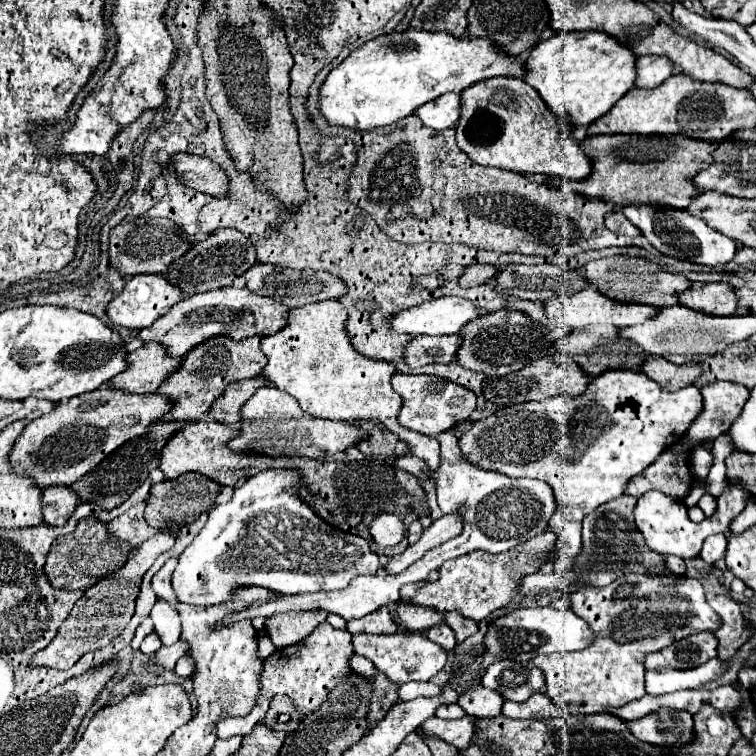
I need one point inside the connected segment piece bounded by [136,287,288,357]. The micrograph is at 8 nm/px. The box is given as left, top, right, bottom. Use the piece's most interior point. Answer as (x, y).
(238, 313)

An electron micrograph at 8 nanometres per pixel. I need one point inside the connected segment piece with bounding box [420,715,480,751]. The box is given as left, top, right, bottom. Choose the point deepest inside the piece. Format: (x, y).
(459, 732)

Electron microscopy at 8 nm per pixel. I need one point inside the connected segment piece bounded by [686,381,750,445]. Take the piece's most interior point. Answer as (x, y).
(723, 401)

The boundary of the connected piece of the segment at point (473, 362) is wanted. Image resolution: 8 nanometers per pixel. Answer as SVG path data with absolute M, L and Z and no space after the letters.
M500 309L496 313L480 315L476 321L464 325L460 337L462 343L460 351L456 351L456 363L486 375L508 375L510 371L522 369L534 359L556 353L548 329L542 323L532 321L528 315L512 309Z

